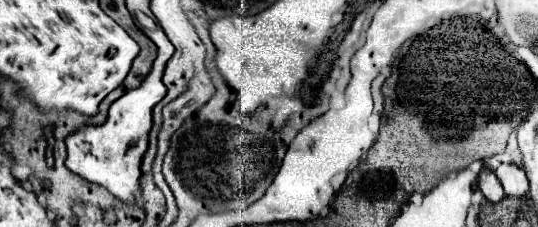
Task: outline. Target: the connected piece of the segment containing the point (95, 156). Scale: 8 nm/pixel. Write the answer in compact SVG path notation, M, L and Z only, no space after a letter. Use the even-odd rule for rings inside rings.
M156 28L148 34L150 40L158 46L158 58L154 60L152 72L146 76L146 80L136 88L126 92L122 98L118 98L110 106L110 114L104 124L100 126L82 126L66 136L66 166L74 174L82 176L88 182L96 182L102 188L106 188L110 194L120 198L126 204L134 204L134 192L138 188L140 180L140 164L142 156L148 148L148 132L152 128L152 108L166 96L166 86L162 82L162 74L166 68L166 62L174 54L174 46L164 34L162 28Z

